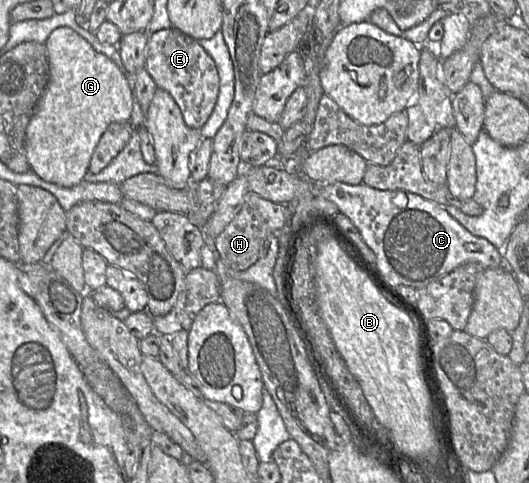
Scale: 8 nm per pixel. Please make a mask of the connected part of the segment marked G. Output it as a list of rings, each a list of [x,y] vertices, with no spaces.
[[[56,28],[44,45],[48,53],[49,80],[26,128],[26,158],[30,169],[42,180],[70,188],[84,180],[93,152],[109,125],[130,122],[133,109],[132,93],[119,67],[110,58],[97,52],[73,29]]]

